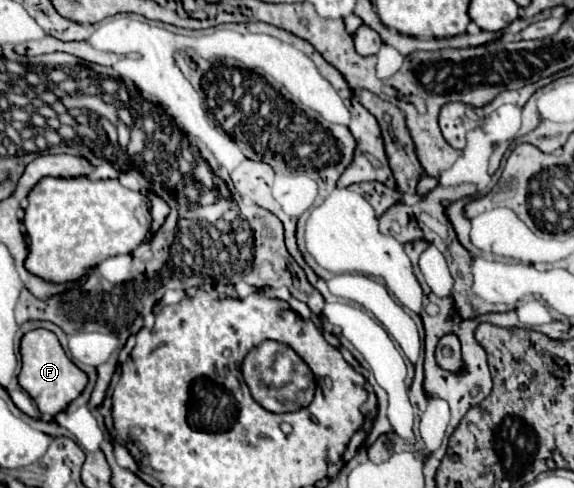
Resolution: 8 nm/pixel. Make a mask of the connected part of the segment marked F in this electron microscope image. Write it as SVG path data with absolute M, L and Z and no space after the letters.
M48 330L28 332L20 342L20 354L22 354L22 372L18 378L20 386L32 396L42 414L56 416L58 412L66 410L68 404L84 392L88 376L66 356L54 332Z

